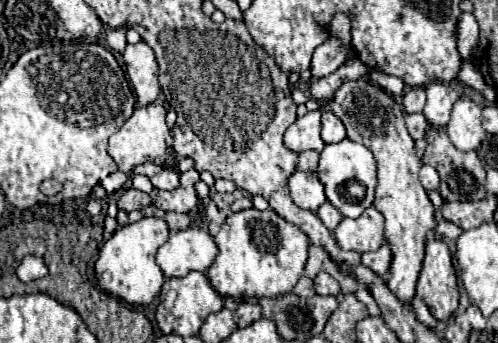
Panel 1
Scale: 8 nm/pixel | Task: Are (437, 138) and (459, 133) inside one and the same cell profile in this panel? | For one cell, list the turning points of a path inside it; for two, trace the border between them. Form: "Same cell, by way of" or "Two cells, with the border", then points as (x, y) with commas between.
Two cells, with the border (445, 128), (452, 144), (456, 148), (463, 151), (477, 151)

